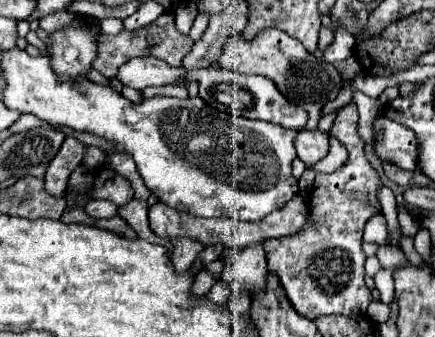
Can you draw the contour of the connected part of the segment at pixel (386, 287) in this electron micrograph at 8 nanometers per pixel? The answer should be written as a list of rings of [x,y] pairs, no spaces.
[[[380,269],[374,275],[374,285],[382,295],[382,301],[388,305],[394,297],[394,269]]]

